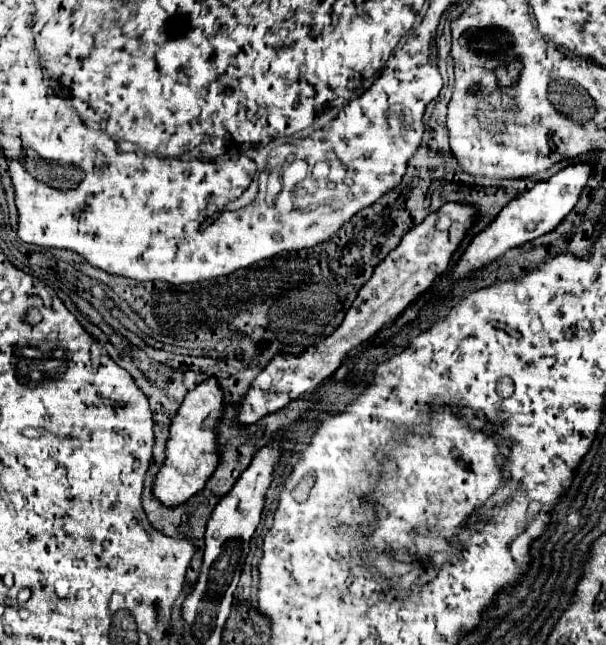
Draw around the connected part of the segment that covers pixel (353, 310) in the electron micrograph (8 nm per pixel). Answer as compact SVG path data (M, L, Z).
M445 203L439 211L431 213L423 223L413 227L401 243L375 267L371 279L361 287L357 299L349 307L345 321L341 327L329 335L325 341L321 341L315 347L309 347L301 355L277 355L265 371L253 381L249 393L243 397L239 423L255 423L263 415L279 411L287 407L291 401L299 399L301 395L313 391L319 383L323 383L327 377L331 377L339 365L341 359L355 347L363 345L367 339L371 339L385 323L395 321L423 291L427 291L435 277L439 277L451 261L453 251L465 237L465 233L473 225L475 211L467 205L459 203Z

